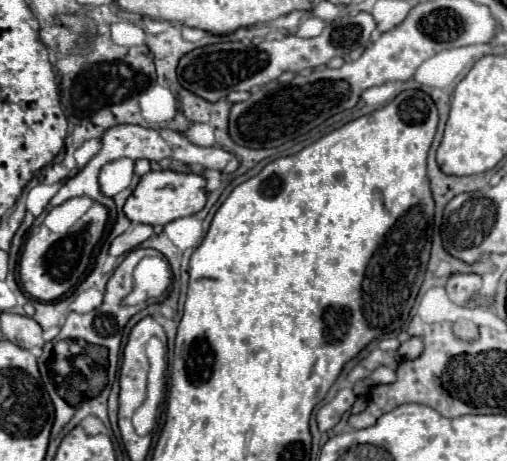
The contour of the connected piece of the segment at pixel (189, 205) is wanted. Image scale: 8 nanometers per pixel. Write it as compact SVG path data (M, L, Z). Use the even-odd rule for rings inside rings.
M170 170L152 171L140 178L134 192L128 196L122 212L130 222L150 224L150 226L164 226L172 220L192 216L200 212L206 204L204 192L204 178L198 174L178 174Z

